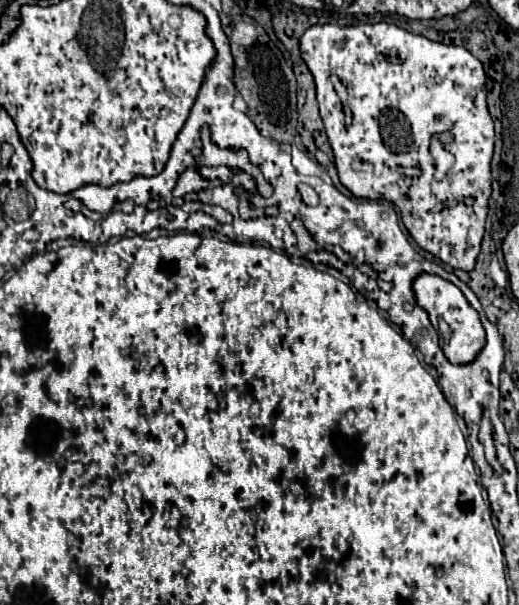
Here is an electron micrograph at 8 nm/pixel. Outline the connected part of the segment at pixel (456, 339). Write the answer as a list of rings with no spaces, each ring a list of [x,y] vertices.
[[[423,273],[415,279],[413,291],[415,291],[417,303],[429,313],[429,319],[435,329],[439,329],[439,323],[437,323],[439,319],[443,319],[451,327],[451,339],[447,345],[443,345],[445,357],[455,365],[473,363],[485,345],[485,329],[481,325],[479,313],[467,303],[465,295],[453,283],[437,277],[437,275],[427,275],[427,273]]]

